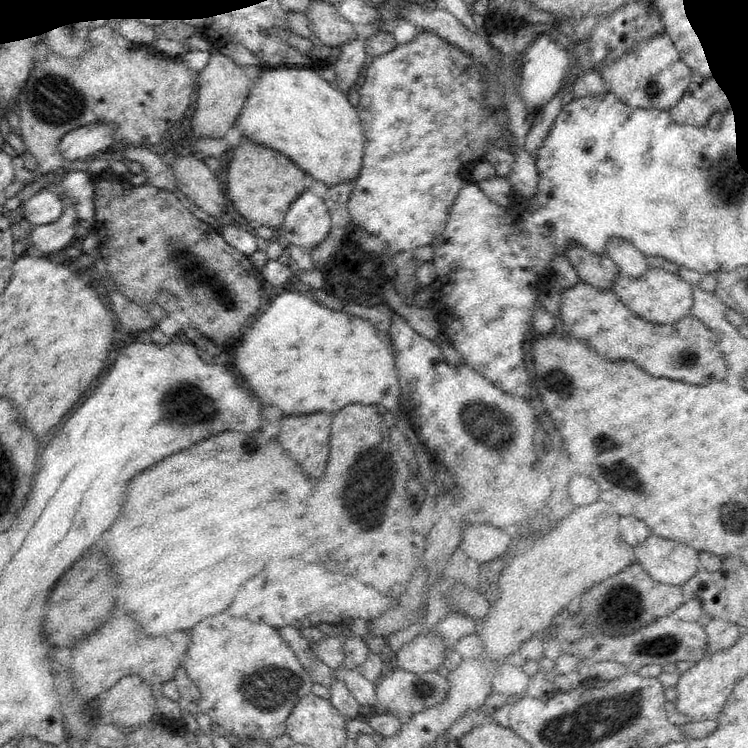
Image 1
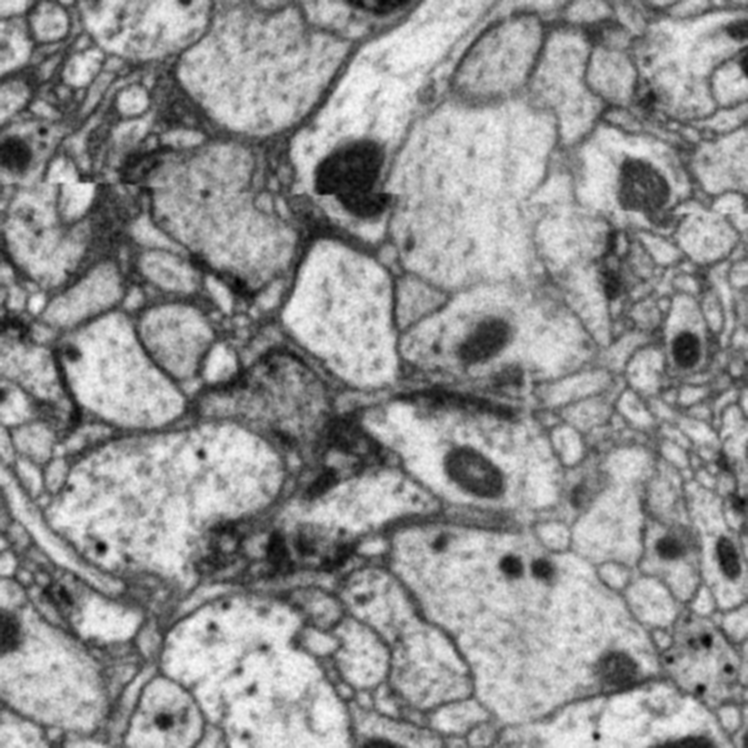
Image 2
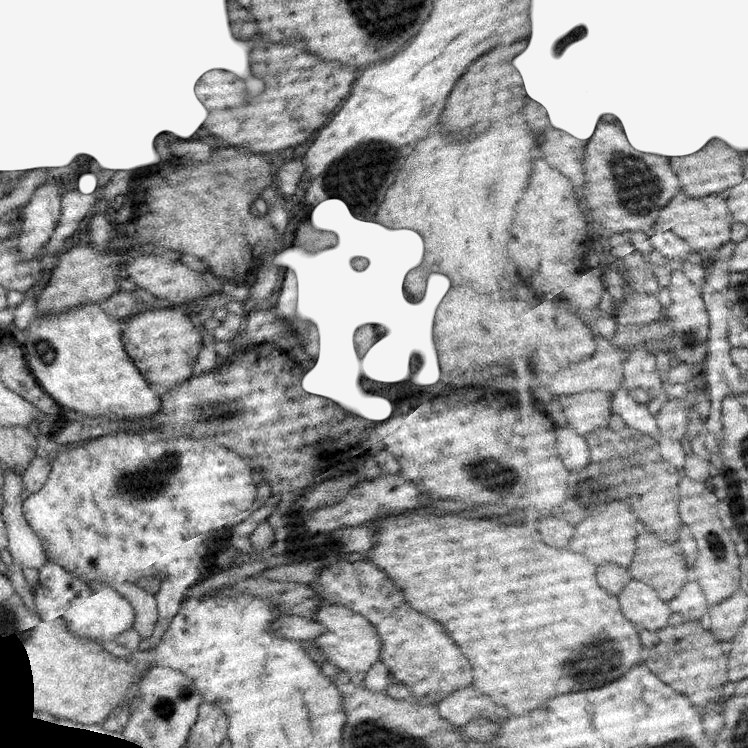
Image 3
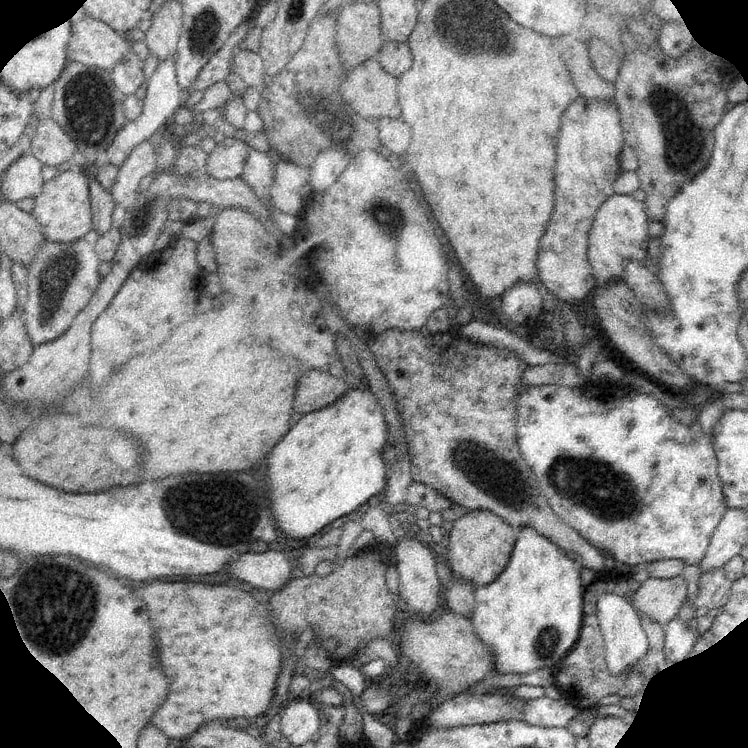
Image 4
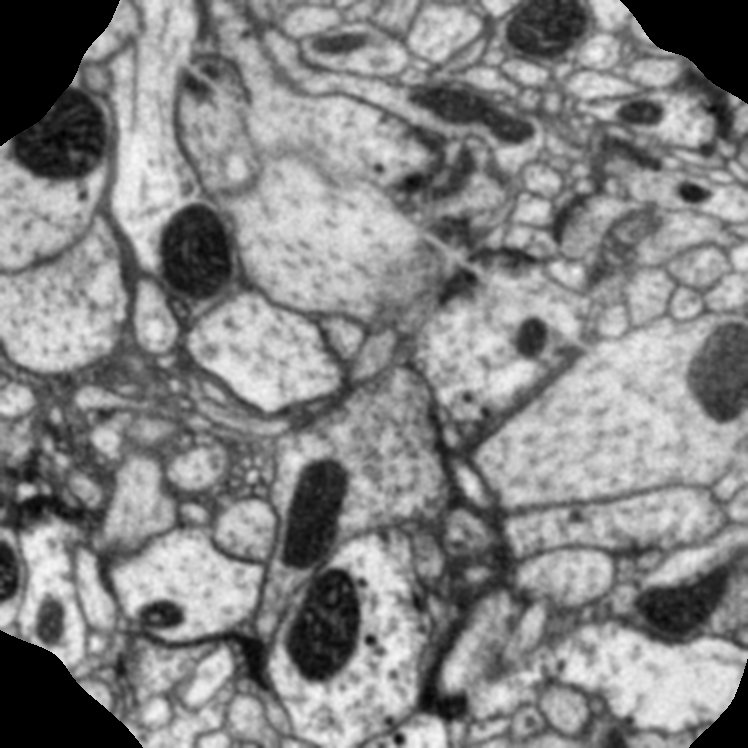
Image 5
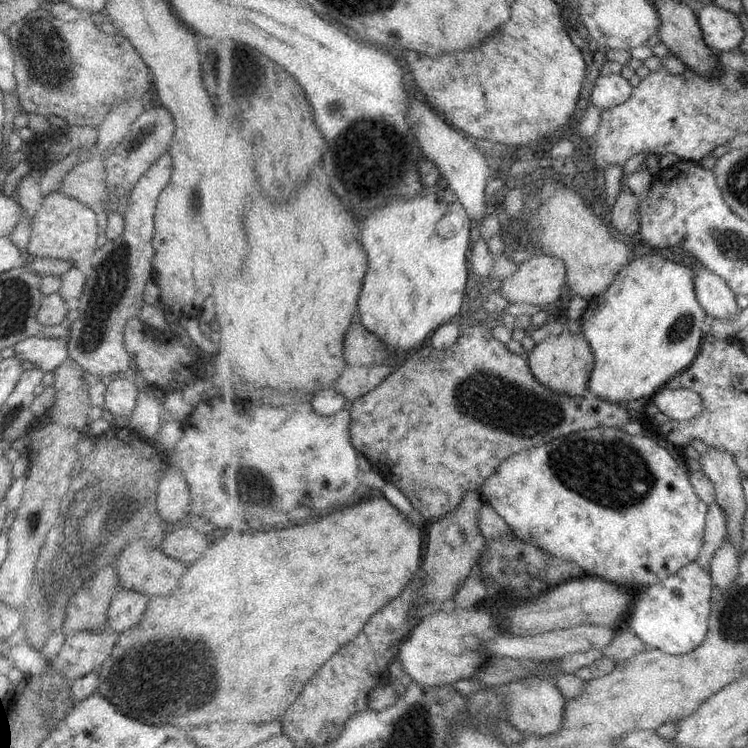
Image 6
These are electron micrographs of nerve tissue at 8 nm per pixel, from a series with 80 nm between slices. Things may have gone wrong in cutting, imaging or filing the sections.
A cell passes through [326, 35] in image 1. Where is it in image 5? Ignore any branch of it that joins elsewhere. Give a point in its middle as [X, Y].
[245, 721]

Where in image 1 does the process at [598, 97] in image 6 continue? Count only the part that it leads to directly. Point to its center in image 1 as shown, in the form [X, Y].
[45, 208]

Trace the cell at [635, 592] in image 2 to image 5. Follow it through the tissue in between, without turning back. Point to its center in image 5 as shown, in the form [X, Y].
[733, 290]

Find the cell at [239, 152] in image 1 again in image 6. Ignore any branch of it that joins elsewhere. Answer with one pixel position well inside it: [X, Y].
[564, 364]

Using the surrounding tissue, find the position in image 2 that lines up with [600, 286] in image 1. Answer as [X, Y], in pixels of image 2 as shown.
[352, 609]

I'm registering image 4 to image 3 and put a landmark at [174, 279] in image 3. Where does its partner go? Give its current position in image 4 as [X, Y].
[419, 585]

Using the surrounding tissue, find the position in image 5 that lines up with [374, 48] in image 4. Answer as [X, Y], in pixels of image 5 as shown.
[686, 280]

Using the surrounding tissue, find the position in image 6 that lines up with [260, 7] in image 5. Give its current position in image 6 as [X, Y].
[132, 63]

